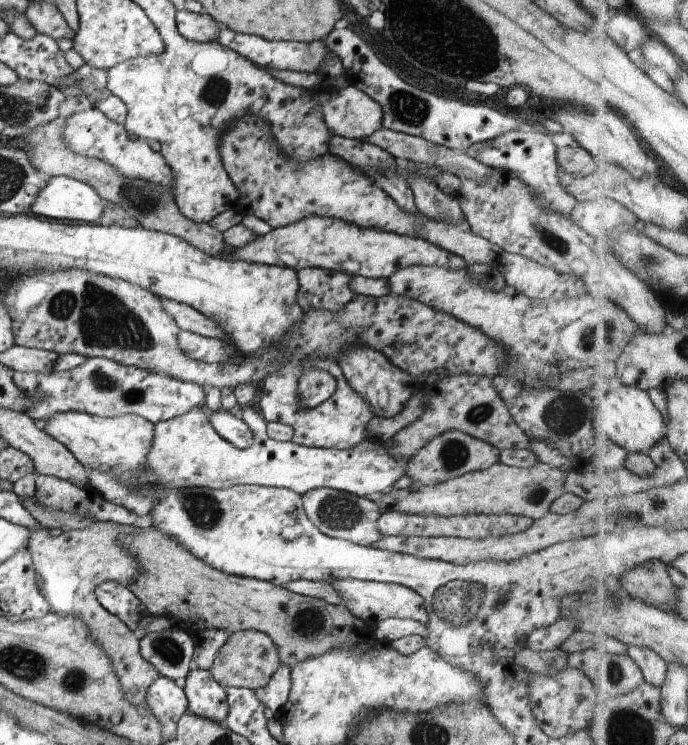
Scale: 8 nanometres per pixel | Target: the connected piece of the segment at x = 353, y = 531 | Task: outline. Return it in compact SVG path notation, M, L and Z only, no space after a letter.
M323 487L306 492L301 496L301 502L312 525L330 538L344 539L368 547L382 538L382 534L376 528L376 520L381 516L376 501Z

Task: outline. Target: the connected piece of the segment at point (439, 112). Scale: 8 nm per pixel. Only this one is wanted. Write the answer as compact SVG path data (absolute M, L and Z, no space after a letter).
M348 28L332 30L324 42L328 50L342 60L344 69L349 71L349 82L358 86L367 96L382 106L382 126L388 130L422 137L437 148L444 147L466 153L472 144L494 140L500 134L518 130L521 124L527 123L527 120L501 114L494 108L487 108L480 104L470 106L468 102L460 102L460 100L454 102L452 98L444 98L444 96L438 98L432 92L418 90L406 84L392 68L376 57L369 44Z

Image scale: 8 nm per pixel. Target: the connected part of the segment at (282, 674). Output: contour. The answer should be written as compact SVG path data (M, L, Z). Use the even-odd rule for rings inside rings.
M280 664L272 674L272 679L264 688L255 690L256 698L272 712L279 715L284 704L288 701L291 690L290 666Z

